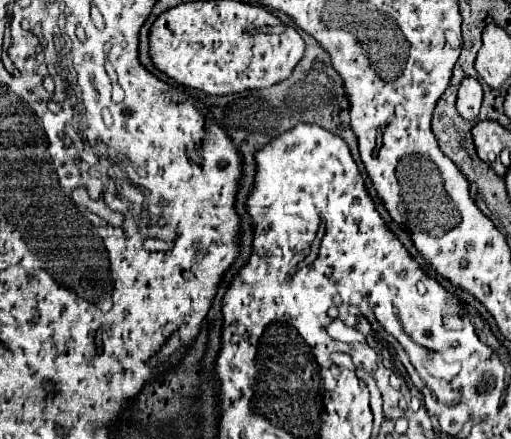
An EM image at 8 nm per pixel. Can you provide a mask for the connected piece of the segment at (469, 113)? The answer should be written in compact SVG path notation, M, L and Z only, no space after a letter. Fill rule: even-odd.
M471 76L463 78L463 82L459 84L459 92L457 92L457 110L459 110L459 114L467 120L475 120L479 116L481 100L483 100L481 84Z

